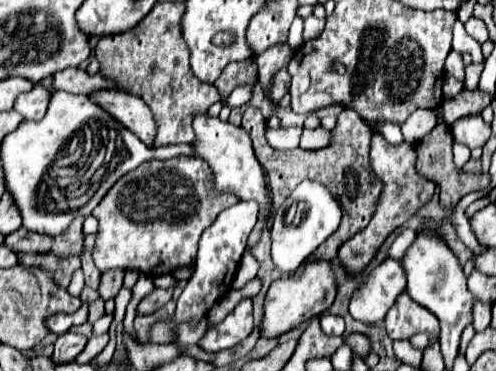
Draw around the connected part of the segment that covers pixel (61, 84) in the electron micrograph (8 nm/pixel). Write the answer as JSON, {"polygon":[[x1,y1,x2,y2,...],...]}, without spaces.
{"polygon":[[65,68,61,72,55,72,51,76,51,84,53,84,53,90,65,90,73,94,89,94,101,88,117,88,113,82,105,80,101,74,89,76,81,68]]}

